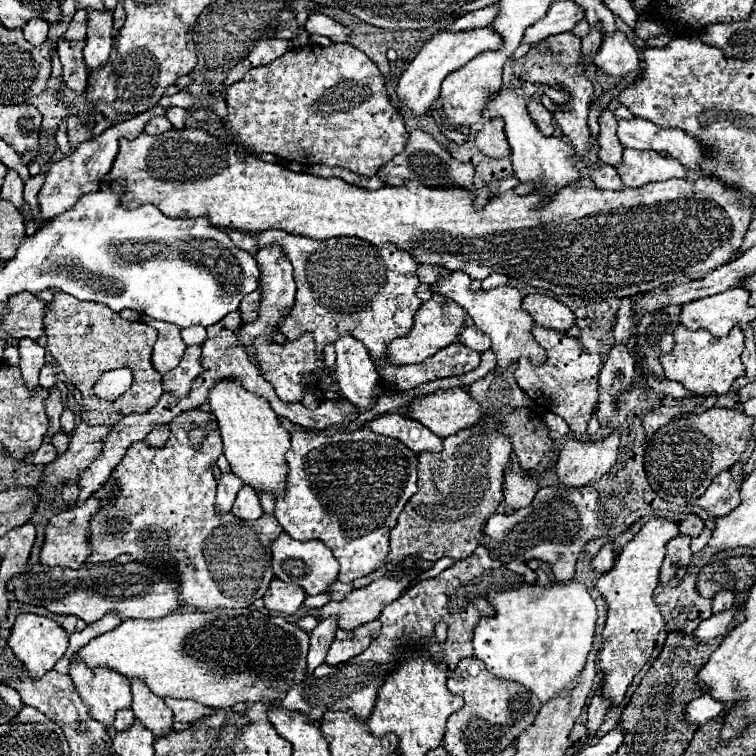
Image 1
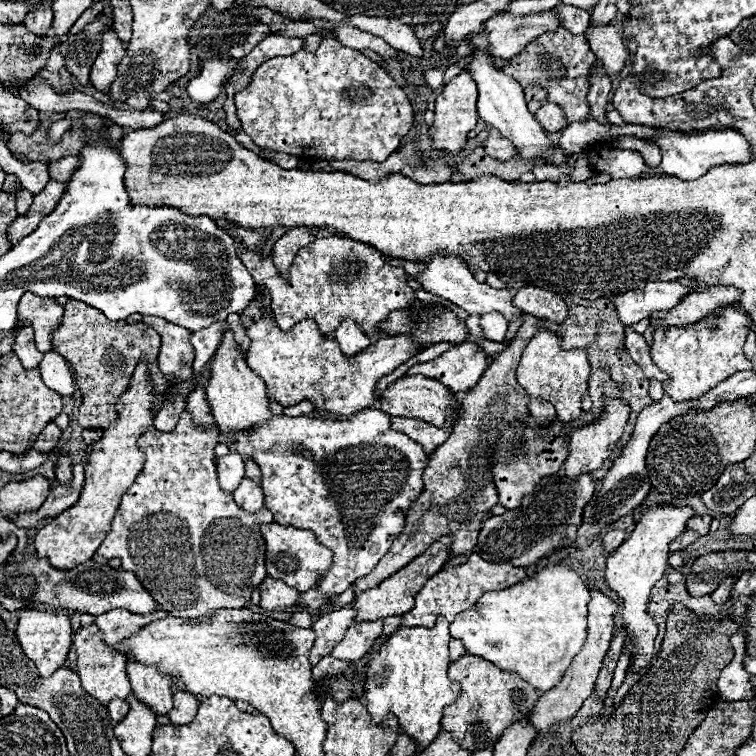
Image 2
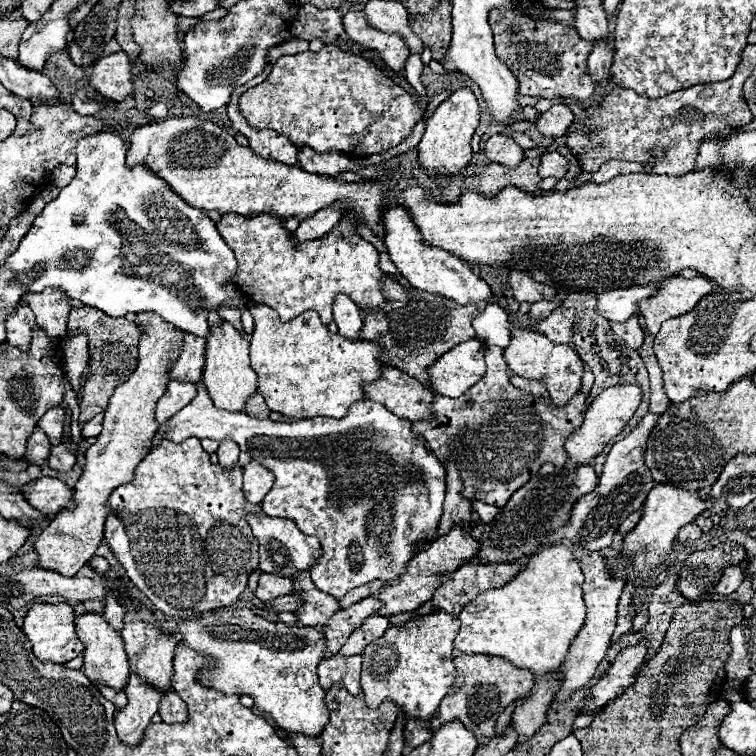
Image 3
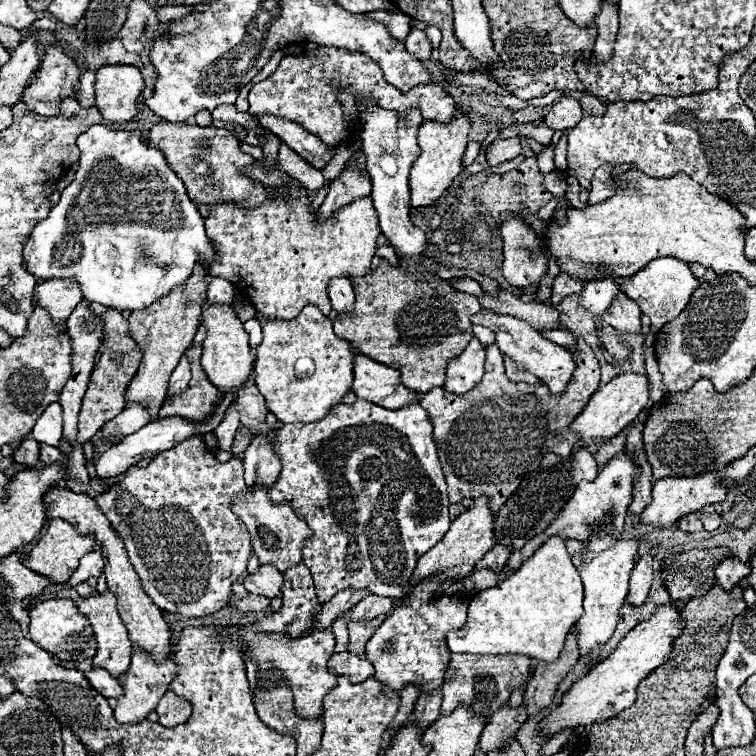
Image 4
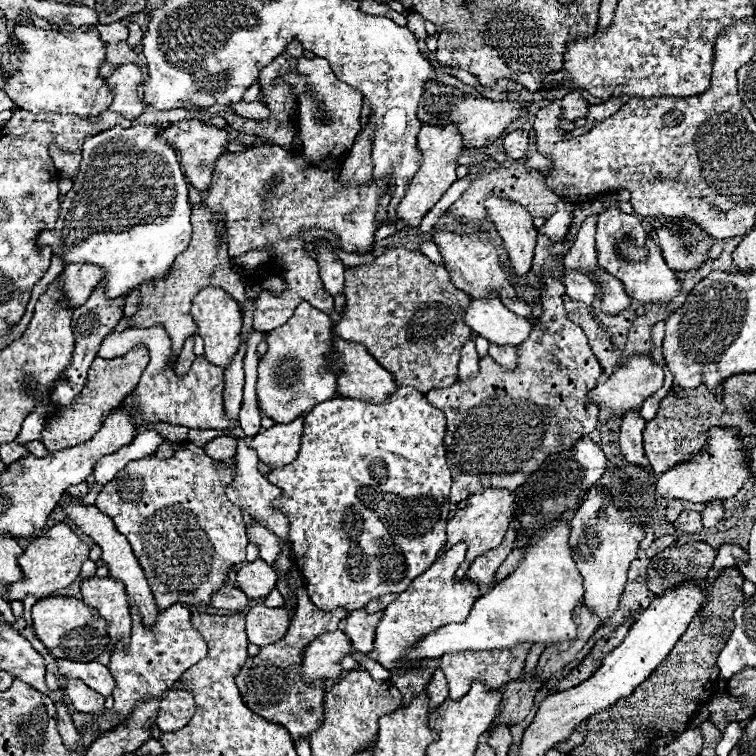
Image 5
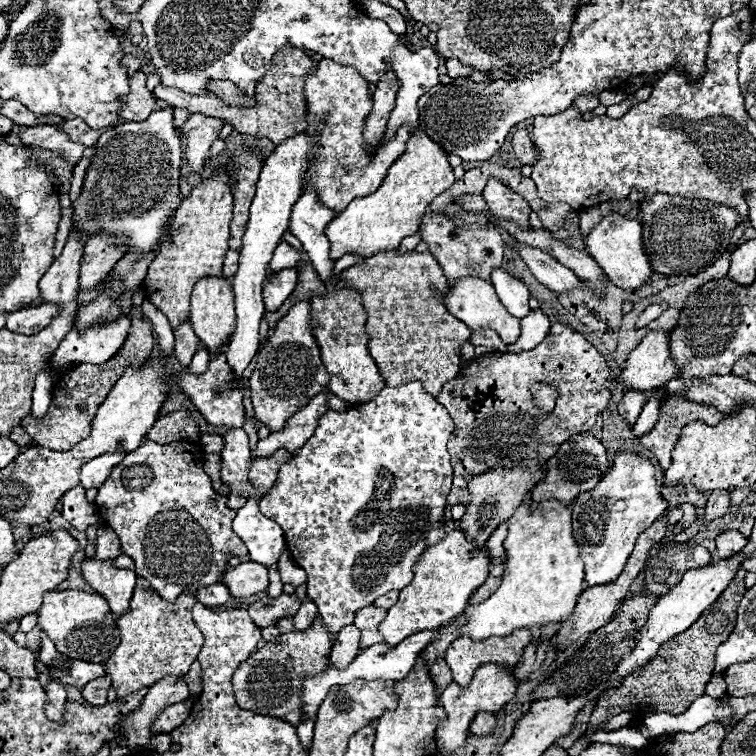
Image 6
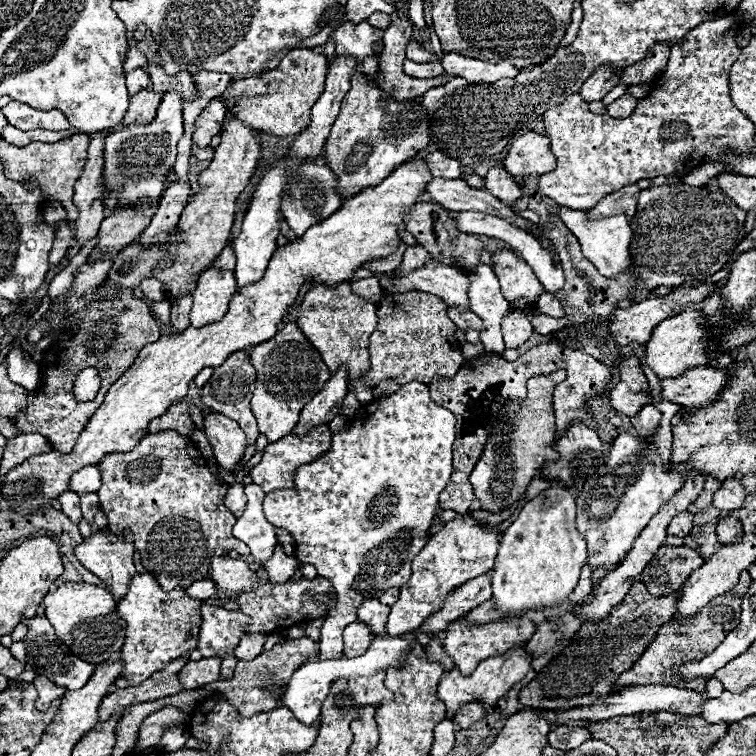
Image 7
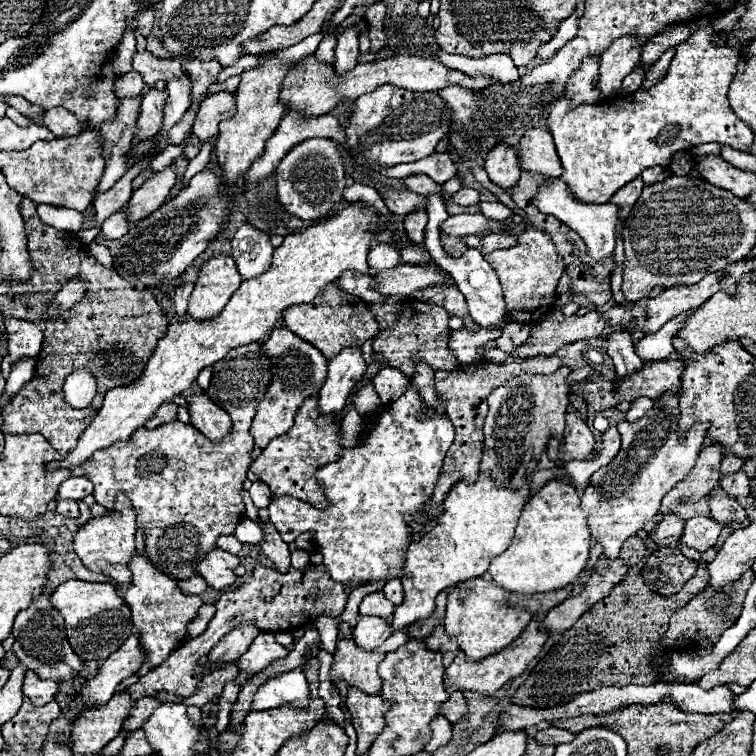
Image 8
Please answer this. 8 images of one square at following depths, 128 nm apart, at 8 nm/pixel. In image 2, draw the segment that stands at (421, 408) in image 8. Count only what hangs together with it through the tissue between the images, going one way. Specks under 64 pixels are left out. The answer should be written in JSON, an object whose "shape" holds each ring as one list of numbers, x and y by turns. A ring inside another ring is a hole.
{"shape":[[220,320,220,322,214,322,212,326,204,328,202,332,192,332,190,344,194,346,194,352,196,352,192,370,194,370,196,374,202,372,202,368,206,366,204,362,208,362,210,356,216,352,216,346,220,344,220,338,222,338,224,328,226,328,226,322],[202,388,194,390,188,398,188,410,192,414,192,418,196,420,196,424,214,424,214,418,212,418,212,410,210,410,210,404,206,400,206,394],[368,408,368,410,362,410,358,412,354,418,350,420,322,420,322,418,310,418,310,416,274,416,272,420,268,420,266,424,262,426,256,426,254,430,246,432,246,434,240,434,236,442,232,442,228,436,220,434,218,436,222,444,234,448,236,452,240,454,250,454,254,458,254,462,262,468,262,490,264,490,264,498,266,498,266,508,274,514,274,520,278,524,284,524,284,526,294,526,294,528,300,528,300,530,310,530,316,534,318,542,326,548,330,548,334,552,334,558,332,558,332,568,330,572,318,582,318,590,326,592,326,594,342,594,348,586,352,586,358,578,366,576,372,572,372,568,378,564,378,560,388,552,392,540,400,534,402,526,404,526,404,520,406,520,406,512,410,508,410,504,422,494,422,470,424,470,424,464,426,464,426,458,428,454,424,454,422,446,416,444,414,440,410,440,406,434,402,432,396,432,390,428,390,414,378,410,378,408]]}

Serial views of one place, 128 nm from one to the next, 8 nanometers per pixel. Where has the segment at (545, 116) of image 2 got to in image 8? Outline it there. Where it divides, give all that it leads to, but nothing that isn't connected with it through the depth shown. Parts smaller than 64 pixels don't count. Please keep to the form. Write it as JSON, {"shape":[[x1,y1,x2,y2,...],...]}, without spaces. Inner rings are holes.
{"shape":[[624,36,612,44,604,56,600,56,600,70,598,70,598,82,600,94,604,98,614,98,620,94,620,86,624,76,628,76,638,60,640,60,642,44,638,44,632,36]]}

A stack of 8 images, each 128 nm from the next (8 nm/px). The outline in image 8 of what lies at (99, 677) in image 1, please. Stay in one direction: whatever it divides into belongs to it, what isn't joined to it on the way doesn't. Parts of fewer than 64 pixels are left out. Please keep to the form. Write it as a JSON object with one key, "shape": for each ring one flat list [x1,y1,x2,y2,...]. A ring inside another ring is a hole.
{"shape":[[120,494,116,498,114,510,110,510,108,516,92,518,92,520,88,520,86,526,82,526,76,532,76,536,74,536,74,552,80,556,82,564,88,570,106,574,106,576,114,578,114,582,120,588,126,588,130,584,130,578,132,578,130,570,128,570,128,564,130,564,130,558,136,552,134,534,136,534,136,512,132,508,132,502]]}

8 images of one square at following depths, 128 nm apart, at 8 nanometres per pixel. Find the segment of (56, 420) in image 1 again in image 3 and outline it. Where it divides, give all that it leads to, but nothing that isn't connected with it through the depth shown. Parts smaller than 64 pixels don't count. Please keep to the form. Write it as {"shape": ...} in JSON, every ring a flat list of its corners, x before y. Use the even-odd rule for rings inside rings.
{"shape":[[34,430,26,444,26,460,30,460,32,464,44,464,48,460,50,448,50,438,42,430]]}

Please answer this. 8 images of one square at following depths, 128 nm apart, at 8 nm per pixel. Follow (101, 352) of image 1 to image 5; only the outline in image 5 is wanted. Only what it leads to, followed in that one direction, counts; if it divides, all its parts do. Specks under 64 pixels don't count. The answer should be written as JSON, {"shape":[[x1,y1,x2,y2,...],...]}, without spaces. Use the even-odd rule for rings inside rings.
{"shape":[[136,346,128,354,118,356,114,360,96,358,88,370,88,382,86,382,84,390,74,398,74,402,70,406,56,408,56,412,46,422,46,426,42,430,44,446,50,452,56,452,56,450,72,448,76,444,84,444,84,440,90,440,100,430,100,424,104,422,104,418,108,414,112,414,112,410,116,410,126,400,126,396,136,388,140,374,148,366,148,360,150,360,150,356,144,346]]}

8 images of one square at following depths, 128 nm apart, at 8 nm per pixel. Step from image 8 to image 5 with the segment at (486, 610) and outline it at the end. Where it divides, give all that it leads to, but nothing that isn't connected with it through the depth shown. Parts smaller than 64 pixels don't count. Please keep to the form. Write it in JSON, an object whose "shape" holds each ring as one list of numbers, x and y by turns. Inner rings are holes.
{"shape":[[518,644,512,650,492,650,492,652,458,652,458,654,446,654,442,656,440,668,448,678,448,698,460,700,472,686,472,682,484,682,490,690,502,690,508,682,518,680,524,670,524,660,528,656,530,644]]}

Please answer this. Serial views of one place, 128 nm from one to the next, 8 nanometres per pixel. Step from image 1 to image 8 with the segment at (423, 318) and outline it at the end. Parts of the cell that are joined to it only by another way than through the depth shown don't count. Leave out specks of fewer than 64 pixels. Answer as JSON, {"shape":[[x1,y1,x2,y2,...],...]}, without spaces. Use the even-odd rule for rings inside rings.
{"shape":[[288,328,272,330,270,338,262,344,262,348,264,348,264,354,270,358,272,380,266,390,266,396,262,396,258,402,250,434,254,436,256,446,266,448,272,438,282,436,292,428,294,416,300,410,300,404,306,398,312,398,322,388,328,360,322,356,320,350,316,350,312,344,308,344]]}

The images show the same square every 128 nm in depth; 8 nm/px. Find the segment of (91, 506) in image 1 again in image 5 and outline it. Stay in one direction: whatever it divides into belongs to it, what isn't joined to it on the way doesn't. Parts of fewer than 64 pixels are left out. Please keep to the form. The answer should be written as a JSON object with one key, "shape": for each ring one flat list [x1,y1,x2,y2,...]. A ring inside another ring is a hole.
{"shape":[[202,204,194,206,192,208,192,226,194,226,194,232,192,232,190,246,176,258,174,268,168,274,168,278,158,280,156,284,154,282,142,284,138,312,134,316,126,318,128,328,152,328,154,324,160,324,172,340,172,358,178,358,178,354,184,346,184,340,196,334,196,322,192,320,192,314,190,314,190,306,192,306,196,292,200,292,206,286,218,286,218,288,230,292,230,296,238,302,240,308,246,306,244,282,240,280,242,276,232,270,226,244,218,242,216,218,212,216,212,212],[60,522,56,526,52,526,48,532,44,532,44,536,38,536,22,556,18,556,18,564,24,572,24,582,16,582,12,586,6,588,6,600,24,600,26,594,32,594,36,598,44,598,50,596,52,592,60,590,60,588,68,588,78,572,80,566,88,560,88,552,90,548,70,530,68,524]]}

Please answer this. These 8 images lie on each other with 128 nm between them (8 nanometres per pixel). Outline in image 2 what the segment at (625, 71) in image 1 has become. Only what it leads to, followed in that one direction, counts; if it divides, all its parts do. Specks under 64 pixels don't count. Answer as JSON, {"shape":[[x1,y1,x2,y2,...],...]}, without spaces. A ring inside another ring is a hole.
{"shape":[[608,24,590,28,586,38,606,74,618,74,628,64,628,48,624,46,622,34,614,26]]}

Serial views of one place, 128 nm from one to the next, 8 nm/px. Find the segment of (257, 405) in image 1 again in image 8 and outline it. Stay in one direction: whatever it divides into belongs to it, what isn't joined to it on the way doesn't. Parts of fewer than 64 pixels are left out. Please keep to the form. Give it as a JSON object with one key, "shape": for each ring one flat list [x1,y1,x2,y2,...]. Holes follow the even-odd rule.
{"shape":[[216,256,210,258,200,268,198,282,194,284,194,292,188,304,188,316,194,320,212,320,216,318,230,296,240,286,242,276,236,270,232,256]]}

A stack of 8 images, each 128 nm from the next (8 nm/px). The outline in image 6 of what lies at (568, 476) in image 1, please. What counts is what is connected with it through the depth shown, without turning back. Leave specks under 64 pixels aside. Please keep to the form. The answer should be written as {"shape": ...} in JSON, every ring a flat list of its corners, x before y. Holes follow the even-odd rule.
{"shape":[[650,332,630,354,626,366,614,380,622,390,640,390,650,394,676,378,676,364,670,358,670,334]]}

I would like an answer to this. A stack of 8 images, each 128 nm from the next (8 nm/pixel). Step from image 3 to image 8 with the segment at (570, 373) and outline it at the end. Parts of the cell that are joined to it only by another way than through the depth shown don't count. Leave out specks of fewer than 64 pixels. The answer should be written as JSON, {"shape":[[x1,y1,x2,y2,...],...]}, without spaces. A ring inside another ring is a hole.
{"shape":[[402,264,398,268,390,268,374,276,374,288,386,296,396,296,396,294,410,296,414,290,444,286,448,282,450,282,448,272,444,272,436,264,424,264,424,266],[513,322,506,324,506,328,502,330,502,335,496,340,496,347,511,353,514,348,518,348,520,344,524,344,524,340,530,336,531,325,526,323]]}

